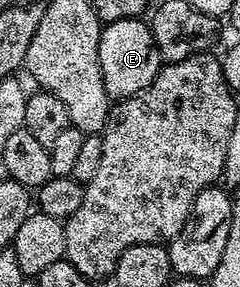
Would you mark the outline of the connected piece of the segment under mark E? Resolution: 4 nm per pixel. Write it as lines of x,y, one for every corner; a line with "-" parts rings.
141,18
104,25
99,38
99,66
103,70
103,86
114,101
138,96
143,89
151,86
163,66
152,27

